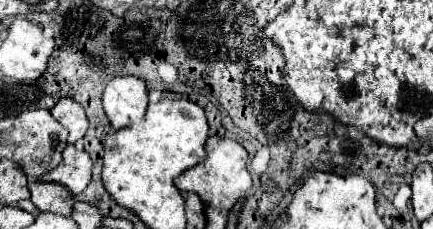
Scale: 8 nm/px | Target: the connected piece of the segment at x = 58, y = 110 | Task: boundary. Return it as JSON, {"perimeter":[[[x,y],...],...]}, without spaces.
{"perimeter":[[[61,98],[51,110],[51,114],[57,122],[61,122],[69,130],[69,144],[75,144],[79,138],[85,136],[89,128],[87,114],[83,106],[77,104],[73,98]]]}

